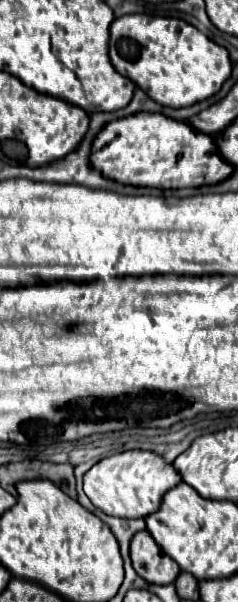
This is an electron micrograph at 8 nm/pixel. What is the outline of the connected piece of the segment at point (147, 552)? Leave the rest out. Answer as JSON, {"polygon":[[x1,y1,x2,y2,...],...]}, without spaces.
{"polygon":[[148,530,134,534,130,542,130,558,134,570,152,584,172,584,180,574,178,564,162,552]]}

